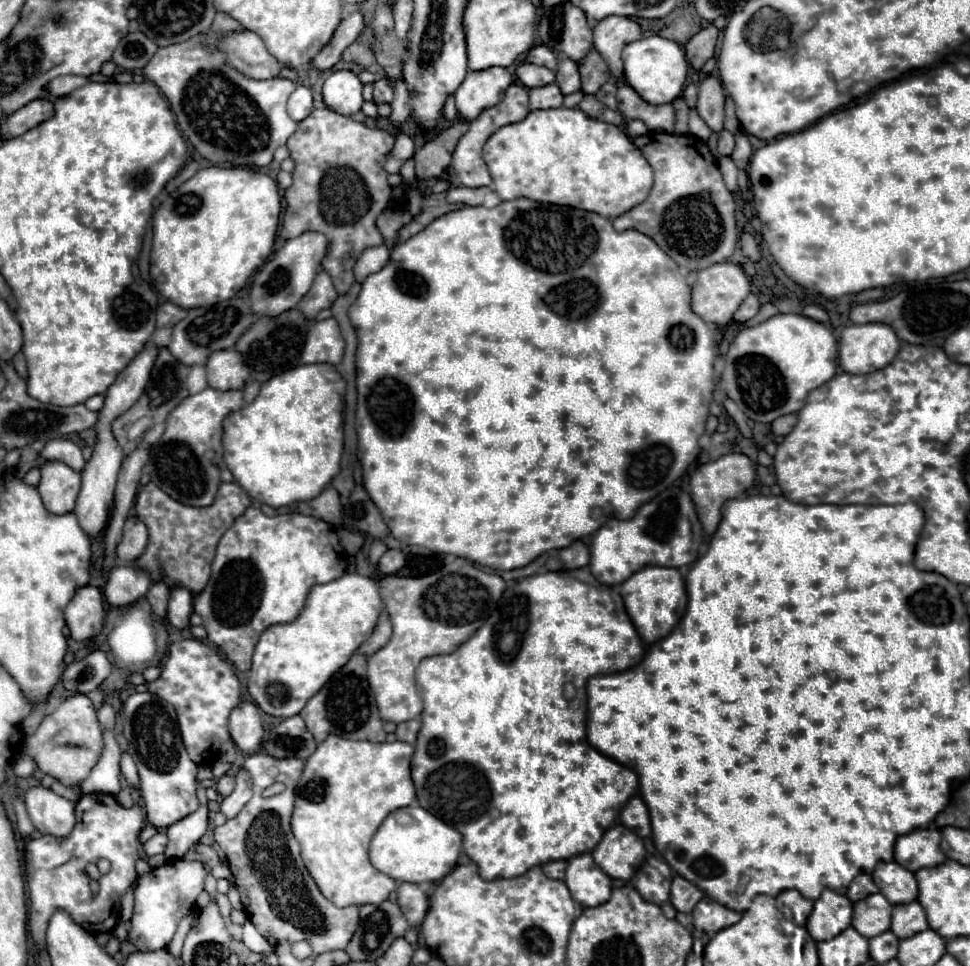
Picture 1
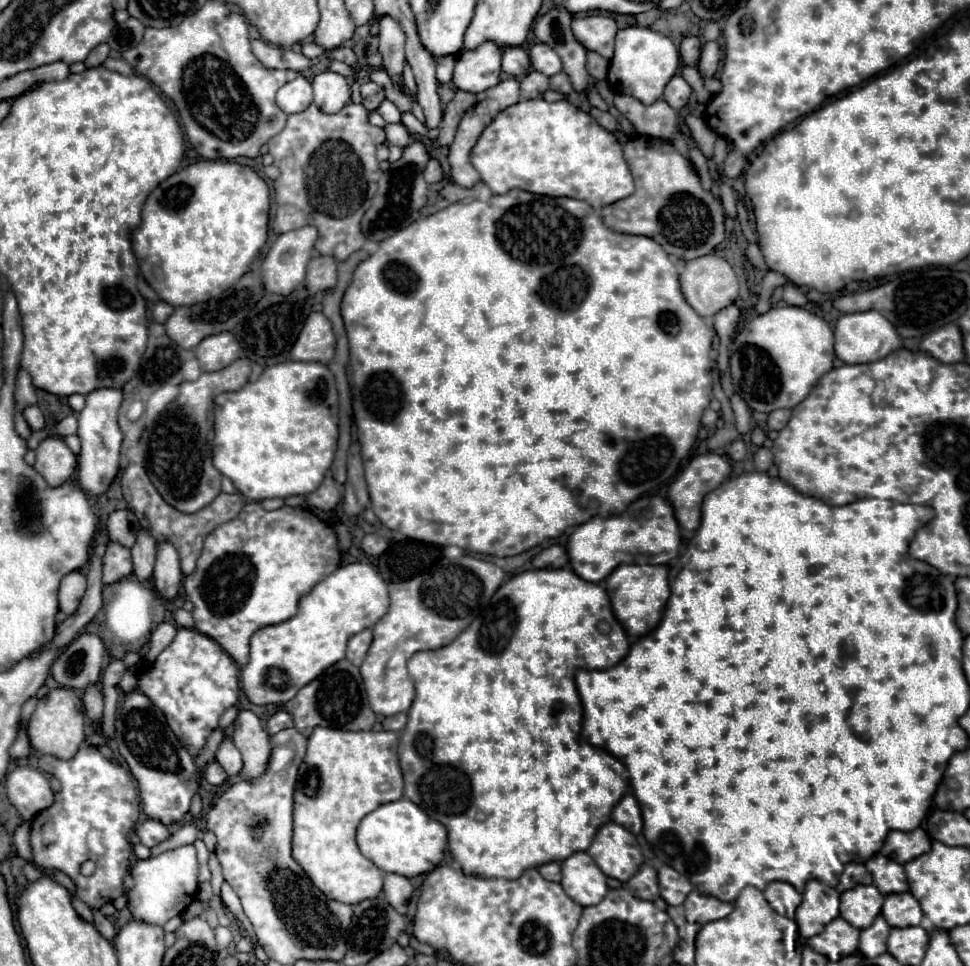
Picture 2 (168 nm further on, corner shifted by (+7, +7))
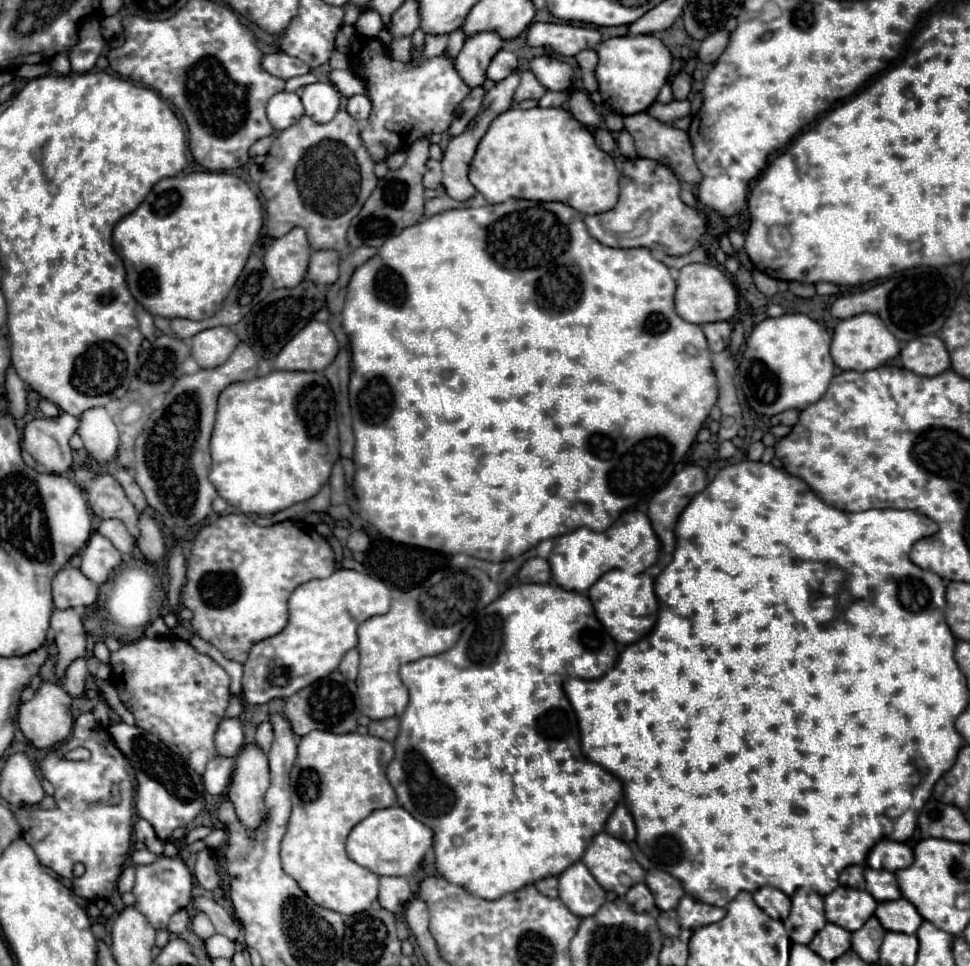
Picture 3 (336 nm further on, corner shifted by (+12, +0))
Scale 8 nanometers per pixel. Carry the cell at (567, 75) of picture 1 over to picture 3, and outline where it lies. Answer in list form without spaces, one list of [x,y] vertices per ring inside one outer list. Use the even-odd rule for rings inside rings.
[[[547,91],[539,99],[539,105],[541,107],[561,107],[565,101],[567,101],[567,93],[565,91]]]

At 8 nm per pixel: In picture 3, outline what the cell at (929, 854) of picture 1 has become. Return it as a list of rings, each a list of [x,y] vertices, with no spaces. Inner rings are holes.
[[[883,839],[871,849],[867,863],[871,869],[887,869],[893,873],[911,865],[913,859],[915,859],[915,853],[907,843]]]

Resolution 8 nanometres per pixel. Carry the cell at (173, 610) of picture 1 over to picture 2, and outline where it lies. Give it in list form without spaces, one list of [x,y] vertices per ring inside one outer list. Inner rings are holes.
[[[156,542],[156,564],[154,564],[154,586],[164,598],[172,598],[180,588],[180,560],[172,542]]]

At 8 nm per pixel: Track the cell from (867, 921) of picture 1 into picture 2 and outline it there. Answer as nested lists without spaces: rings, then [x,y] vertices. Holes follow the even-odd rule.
[[[854,886],[840,894],[840,916],[856,928],[868,928],[880,914],[884,896],[870,886]]]

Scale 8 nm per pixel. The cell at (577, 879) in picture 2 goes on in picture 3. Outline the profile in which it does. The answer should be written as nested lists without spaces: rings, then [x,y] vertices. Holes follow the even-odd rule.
[[[579,861],[559,875],[559,899],[577,917],[589,917],[605,903],[605,891]]]

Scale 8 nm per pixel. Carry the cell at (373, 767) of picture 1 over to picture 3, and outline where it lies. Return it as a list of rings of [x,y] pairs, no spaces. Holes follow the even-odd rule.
[[[317,729],[315,733],[307,733],[307,737],[301,737],[299,741],[299,755],[291,771],[293,811],[287,825],[287,833],[281,841],[281,863],[285,873],[289,873],[317,905],[333,909],[341,915],[361,913],[363,909],[369,909],[371,903],[377,899],[379,877],[347,857],[345,841],[351,829],[369,813],[393,807],[397,803],[395,791],[385,775],[385,769],[393,755],[395,751],[389,741],[361,733],[335,735]]]

